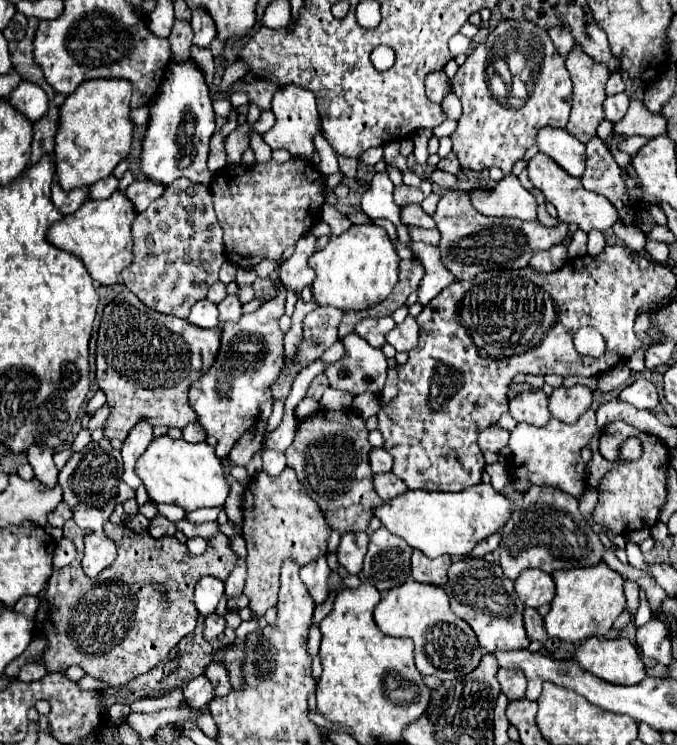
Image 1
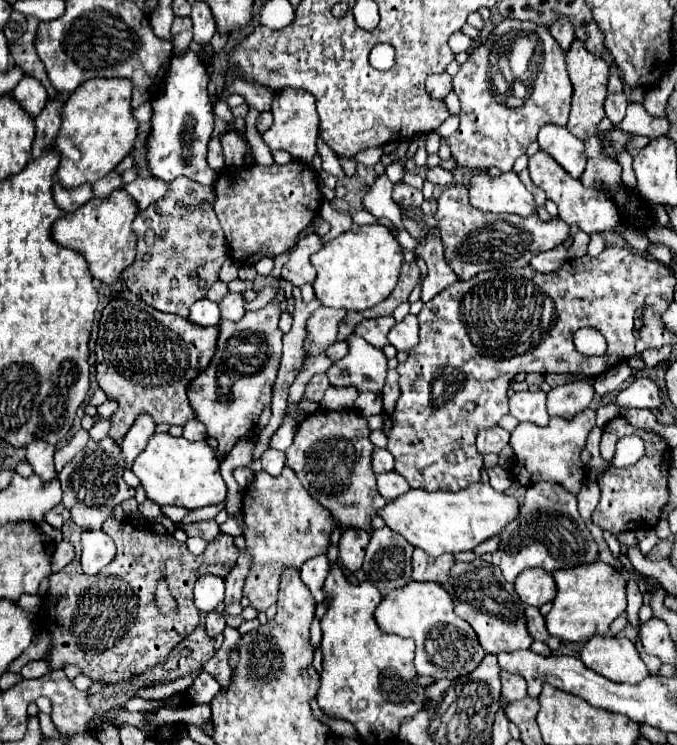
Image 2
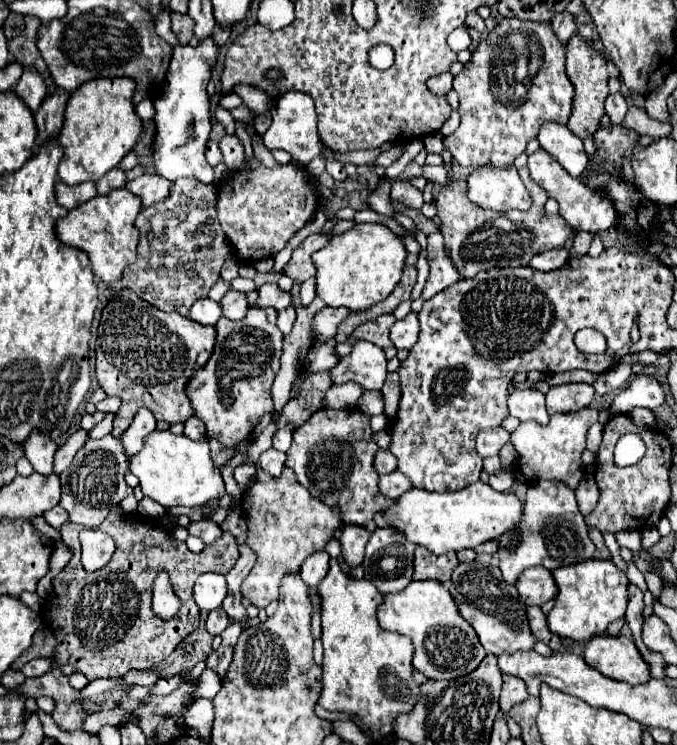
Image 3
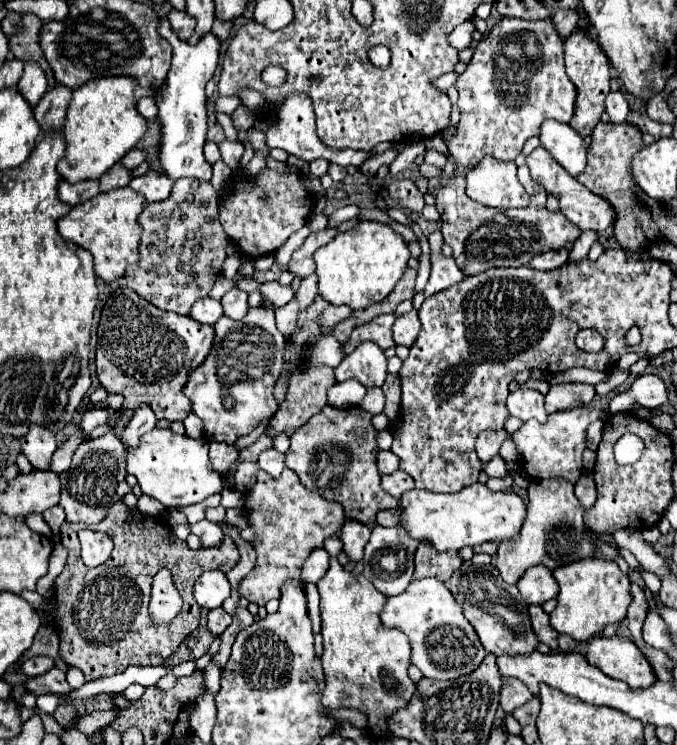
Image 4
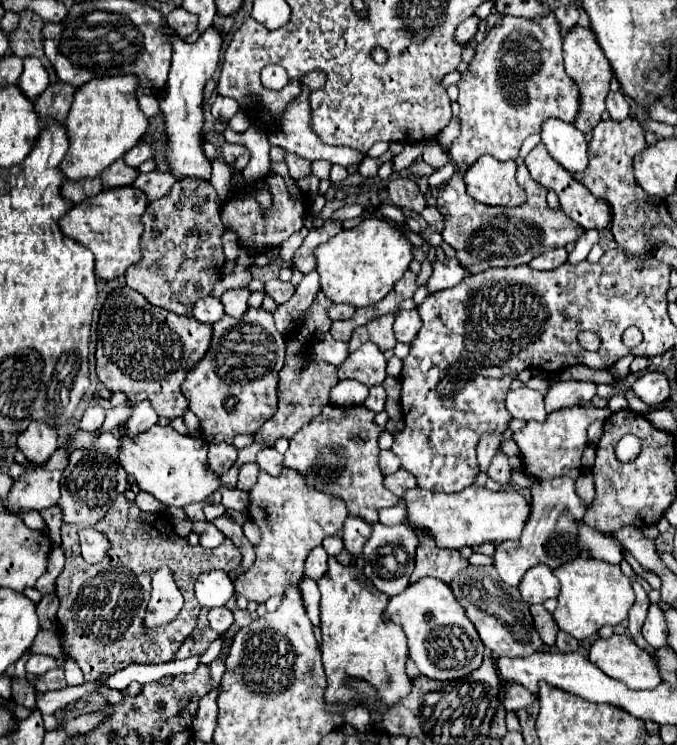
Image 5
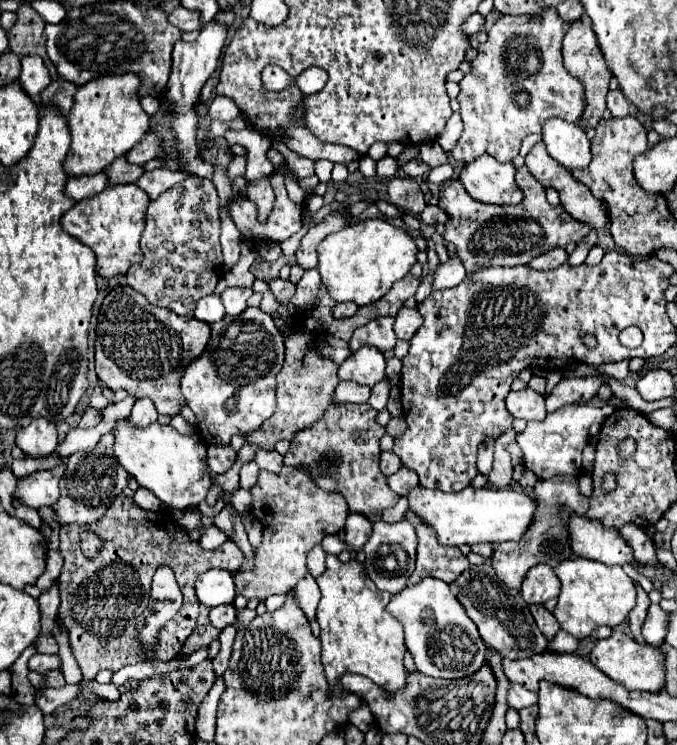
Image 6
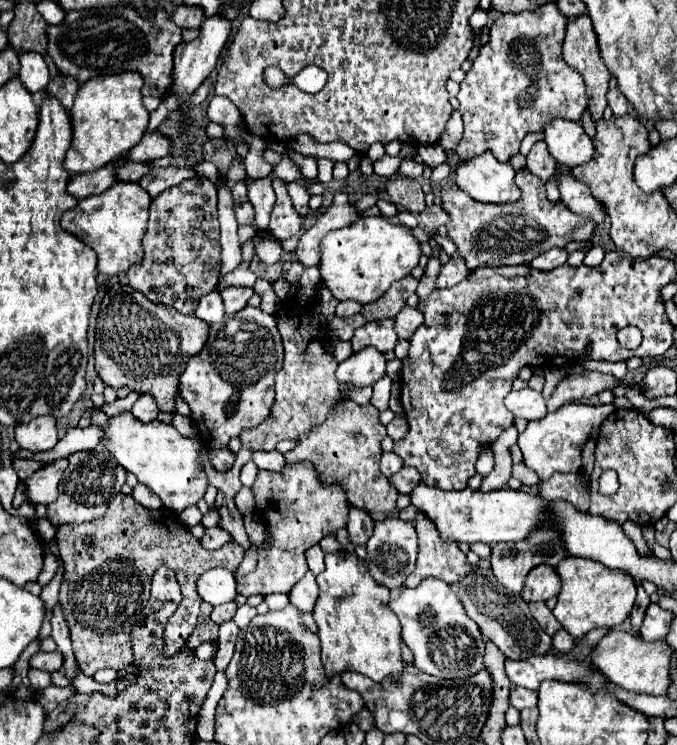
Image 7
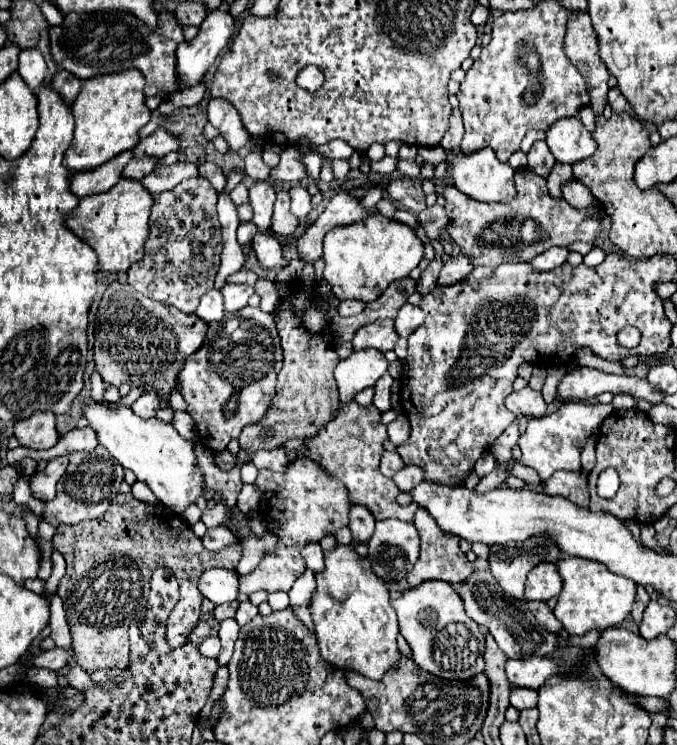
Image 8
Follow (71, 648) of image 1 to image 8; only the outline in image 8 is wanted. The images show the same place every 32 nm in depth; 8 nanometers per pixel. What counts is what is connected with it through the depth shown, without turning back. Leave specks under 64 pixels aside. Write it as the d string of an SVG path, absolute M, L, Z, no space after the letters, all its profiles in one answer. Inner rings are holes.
M116 494L100 518L74 526L58 526L52 536L52 546L66 560L66 574L60 580L58 596L64 600L76 662L88 674L98 668L124 670L128 666L128 624L146 604L154 568L170 568L180 584L180 600L168 618L168 642L180 646L188 640L188 634L200 618L200 574L212 566L236 568L240 560L238 544L222 554L208 552L182 516L162 504L144 504L132 494Z

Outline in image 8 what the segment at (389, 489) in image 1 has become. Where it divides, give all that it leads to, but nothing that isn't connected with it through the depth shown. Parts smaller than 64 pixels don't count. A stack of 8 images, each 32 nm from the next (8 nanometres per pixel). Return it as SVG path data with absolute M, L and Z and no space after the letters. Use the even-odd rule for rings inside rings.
M404 466L396 476L394 476L394 482L400 490L404 492L410 492L418 482L424 480L424 470L420 466Z

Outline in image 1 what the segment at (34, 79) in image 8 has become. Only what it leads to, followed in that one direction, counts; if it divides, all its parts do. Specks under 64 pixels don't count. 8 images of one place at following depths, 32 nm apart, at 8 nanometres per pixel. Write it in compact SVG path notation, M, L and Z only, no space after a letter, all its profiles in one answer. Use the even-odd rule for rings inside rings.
M22 80L12 94L8 96L12 100L12 104L16 104L16 108L26 114L32 122L36 122L36 118L40 118L46 110L48 110L48 98L46 92L30 80Z

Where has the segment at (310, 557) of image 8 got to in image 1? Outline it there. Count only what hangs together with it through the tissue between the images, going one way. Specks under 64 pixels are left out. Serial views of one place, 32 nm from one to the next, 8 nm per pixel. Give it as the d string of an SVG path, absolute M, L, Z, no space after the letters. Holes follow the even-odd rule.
M320 556L300 568L300 578L306 584L316 604L322 604L328 598L328 584L326 584L328 576L330 576L330 568L326 564L326 556Z

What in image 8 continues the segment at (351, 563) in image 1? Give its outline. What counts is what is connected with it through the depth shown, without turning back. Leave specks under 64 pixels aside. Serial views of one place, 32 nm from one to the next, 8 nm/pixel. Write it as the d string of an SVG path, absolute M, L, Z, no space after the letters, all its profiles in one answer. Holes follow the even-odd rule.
M354 504L350 508L350 530L352 530L352 538L358 540L358 542L366 542L372 532L374 532L374 516L372 512L366 508L366 506L360 506L360 504Z

